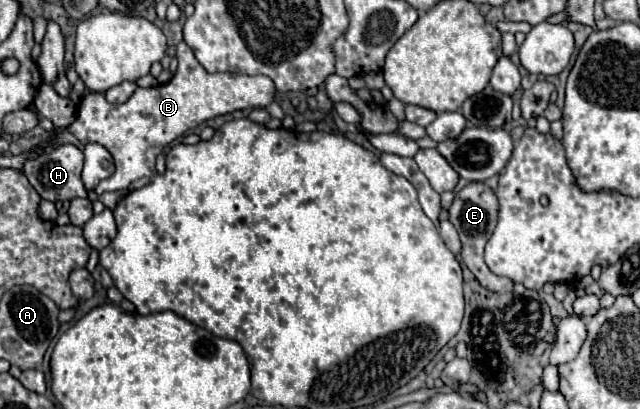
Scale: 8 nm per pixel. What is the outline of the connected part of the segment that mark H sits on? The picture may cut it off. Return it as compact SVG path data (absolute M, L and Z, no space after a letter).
M59 144L51 152L43 152L37 158L29 158L23 164L25 176L31 182L31 186L39 192L43 200L51 200L51 202L65 202L77 196L81 198L87 196L87 190L81 182L81 168L83 168L83 152L73 144Z

